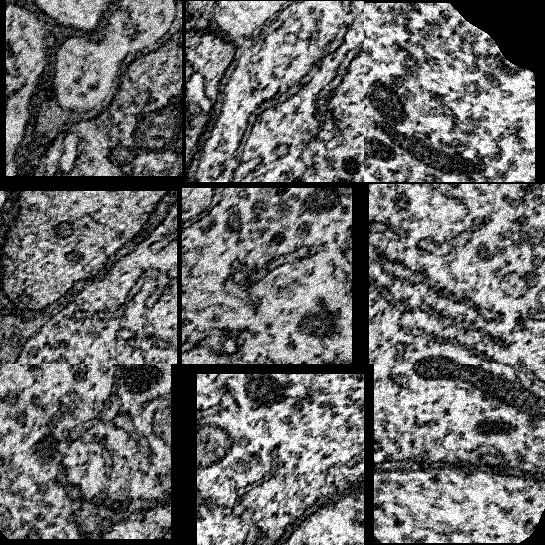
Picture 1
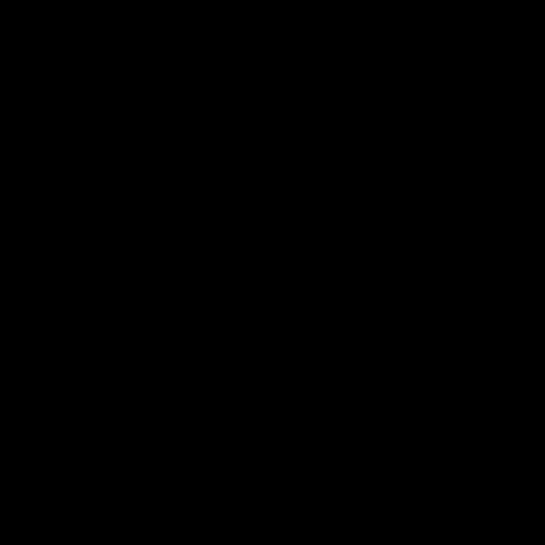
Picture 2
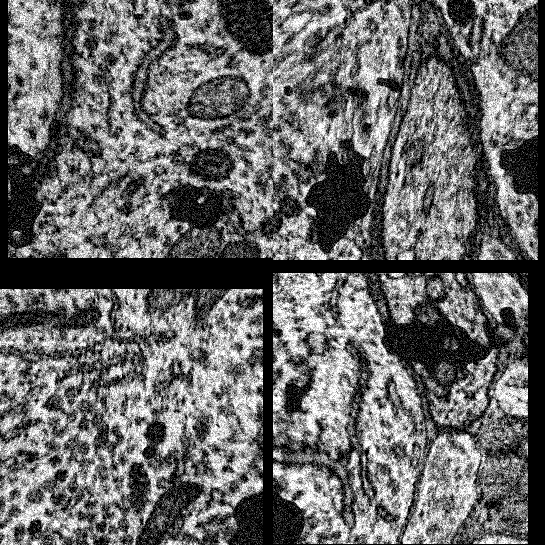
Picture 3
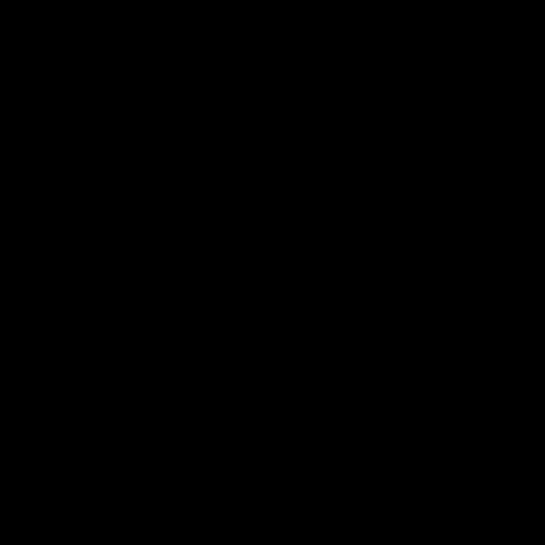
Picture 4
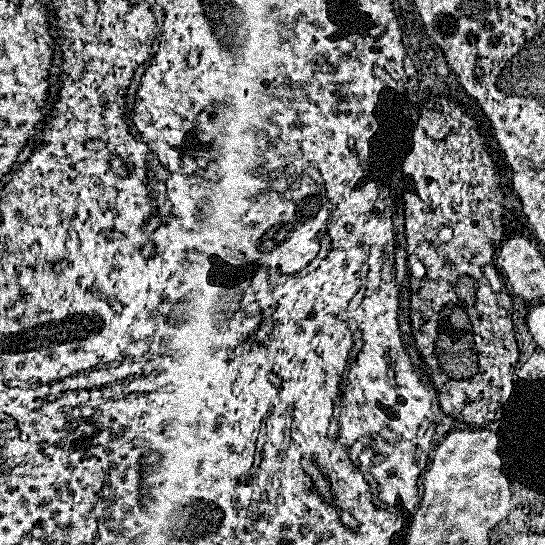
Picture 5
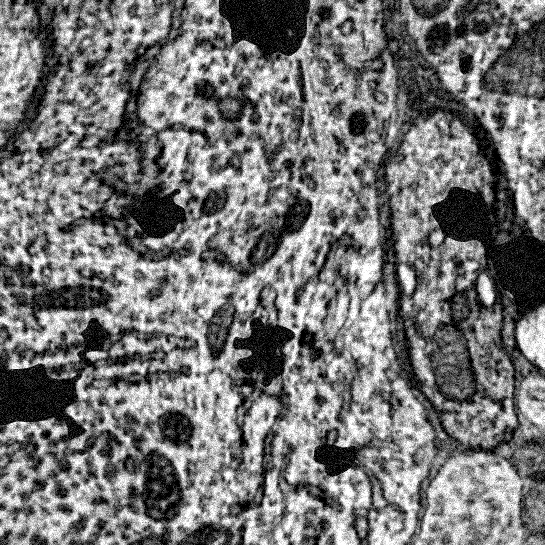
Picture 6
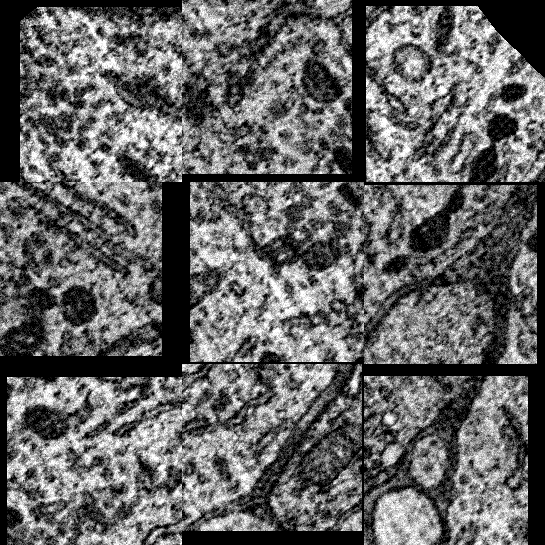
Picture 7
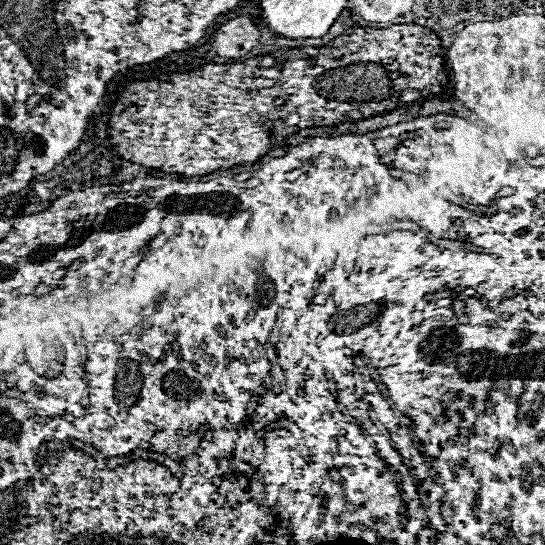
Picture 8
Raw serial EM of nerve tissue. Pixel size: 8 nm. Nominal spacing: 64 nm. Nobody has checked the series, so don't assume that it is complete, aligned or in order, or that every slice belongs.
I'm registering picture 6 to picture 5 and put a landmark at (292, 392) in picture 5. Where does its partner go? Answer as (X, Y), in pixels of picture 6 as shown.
(294, 410)

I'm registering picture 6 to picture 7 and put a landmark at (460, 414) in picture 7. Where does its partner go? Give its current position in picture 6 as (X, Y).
(505, 201)

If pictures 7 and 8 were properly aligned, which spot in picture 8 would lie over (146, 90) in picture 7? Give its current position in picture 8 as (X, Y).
(274, 508)

